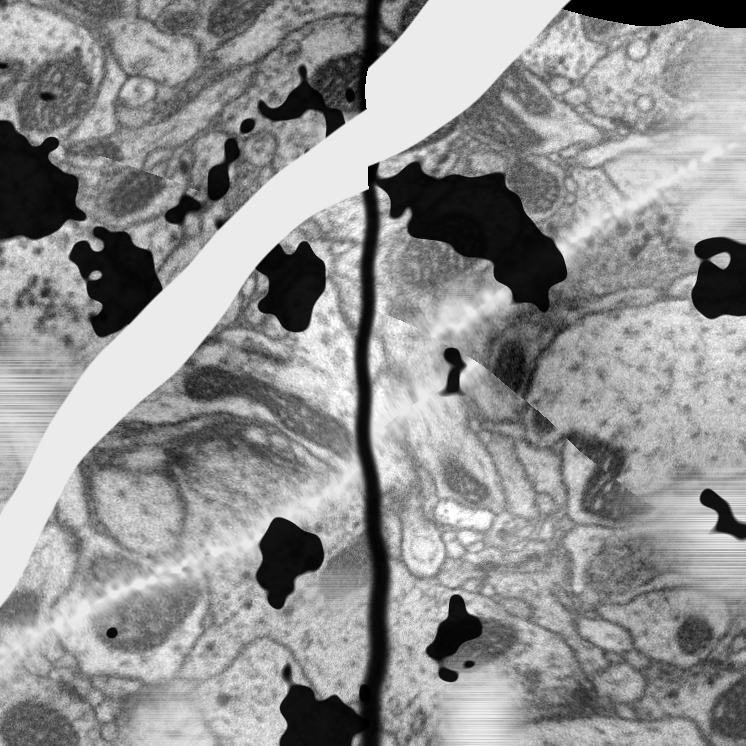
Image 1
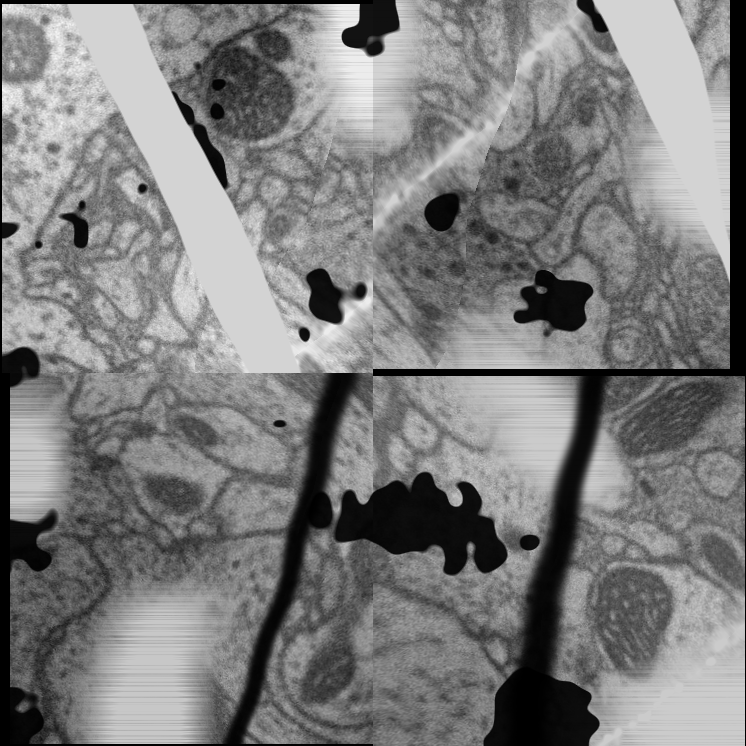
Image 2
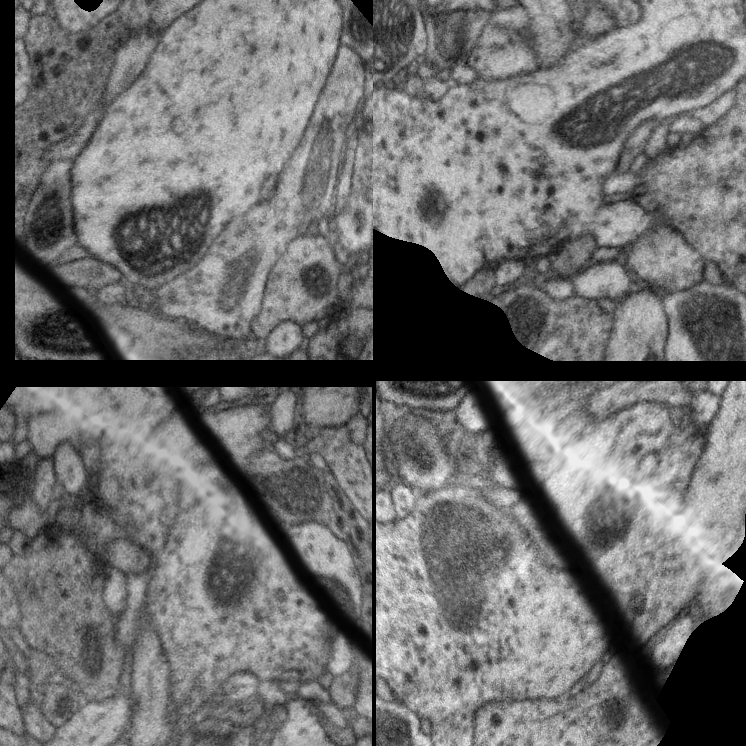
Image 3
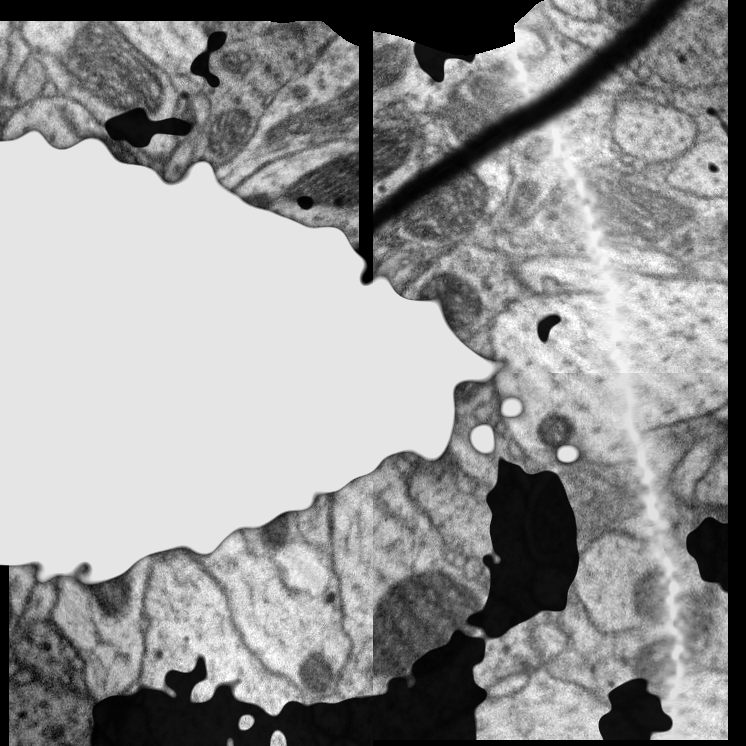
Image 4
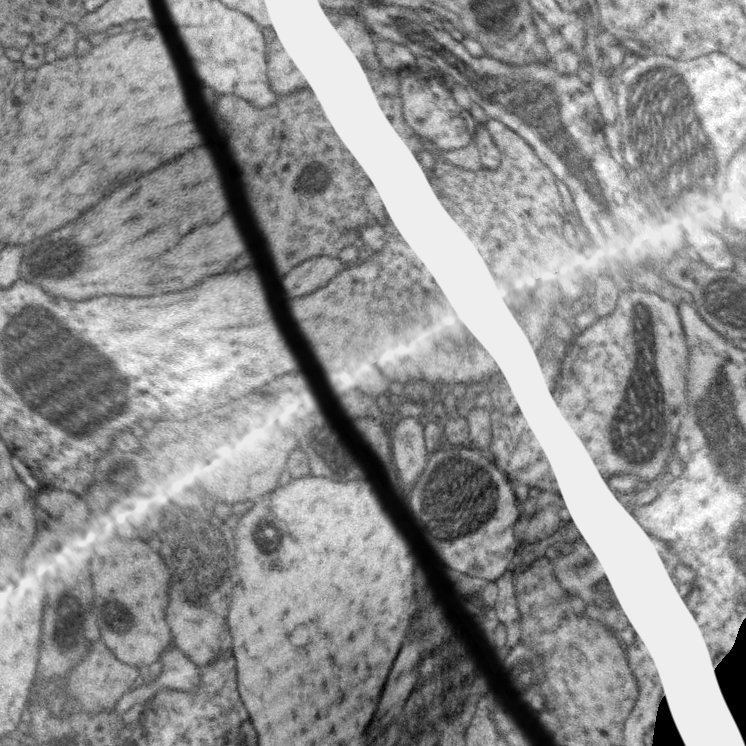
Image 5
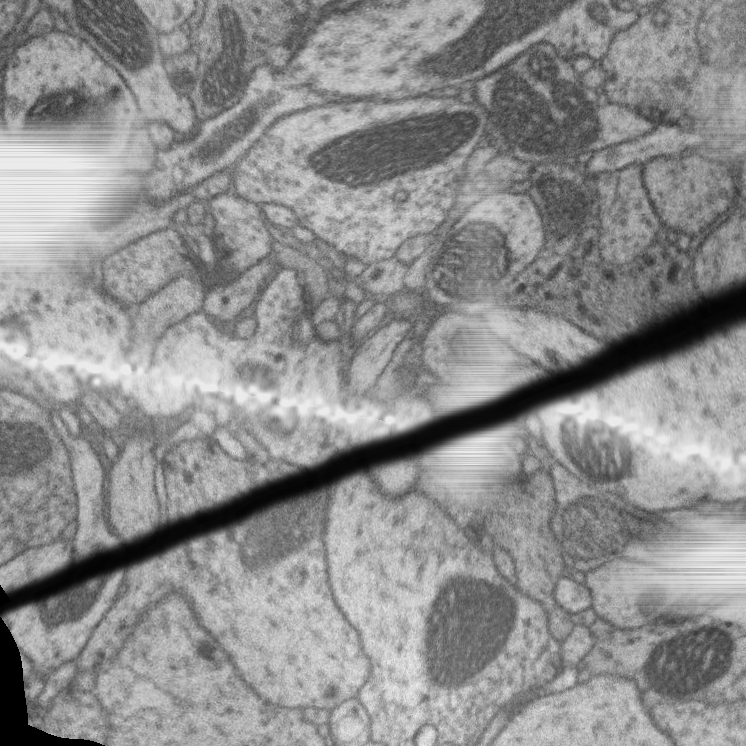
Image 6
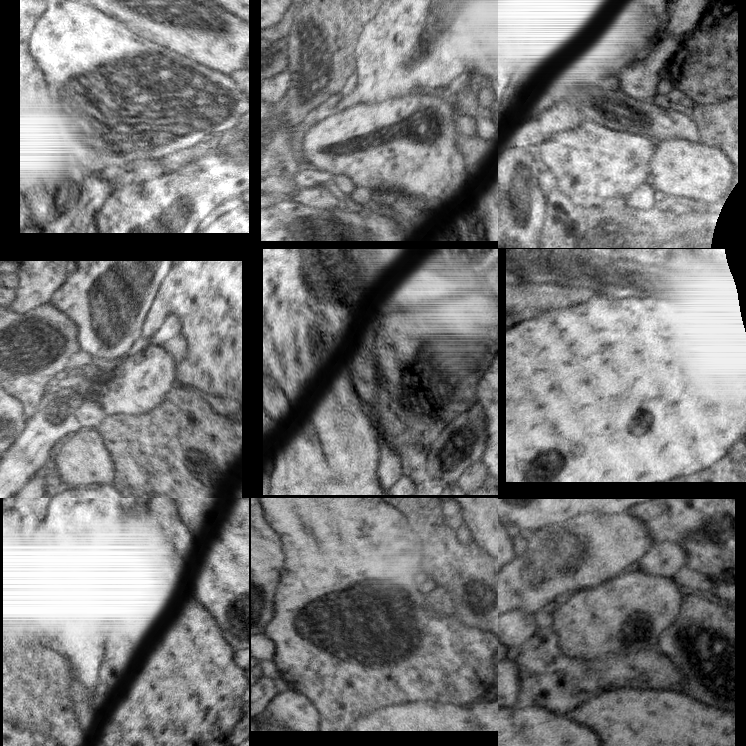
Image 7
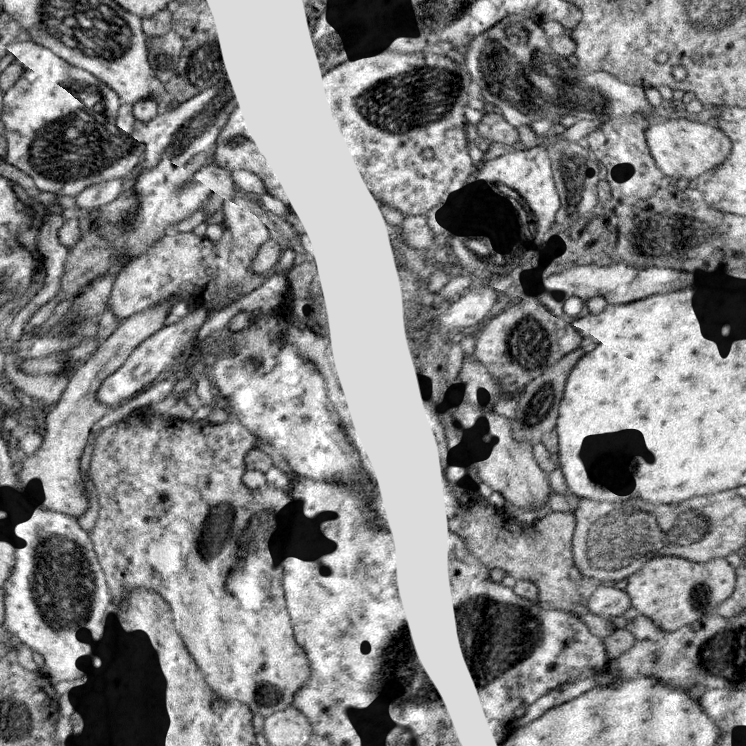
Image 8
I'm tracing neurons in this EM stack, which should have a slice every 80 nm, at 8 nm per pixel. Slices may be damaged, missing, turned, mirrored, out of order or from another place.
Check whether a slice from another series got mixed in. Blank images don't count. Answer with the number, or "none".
none

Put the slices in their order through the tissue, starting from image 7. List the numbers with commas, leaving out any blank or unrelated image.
7, 5, 4, 8, 6, 1, 3, 2

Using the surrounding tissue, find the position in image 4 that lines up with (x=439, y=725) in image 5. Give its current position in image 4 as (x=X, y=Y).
(x=708, y=223)

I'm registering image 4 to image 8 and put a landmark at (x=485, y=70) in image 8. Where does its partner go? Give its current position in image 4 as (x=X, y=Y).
(x=452, y=120)

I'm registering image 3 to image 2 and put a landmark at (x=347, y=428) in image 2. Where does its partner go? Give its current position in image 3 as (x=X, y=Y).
(x=501, y=224)

